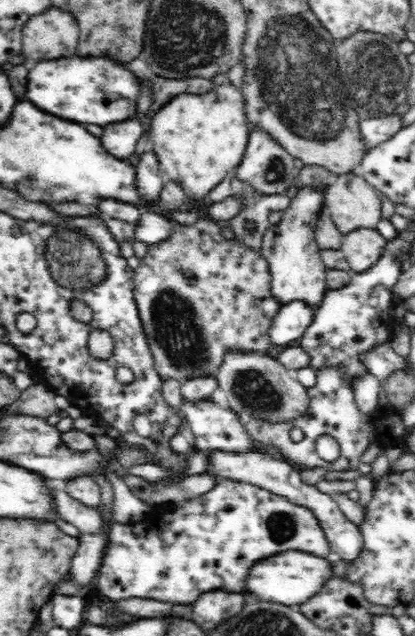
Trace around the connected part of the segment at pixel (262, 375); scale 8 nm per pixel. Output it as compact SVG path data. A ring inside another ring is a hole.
M233 349L224 357L216 381L229 401L229 407L242 417L253 416L267 421L289 421L307 411L307 389L295 379L278 359L265 353Z

